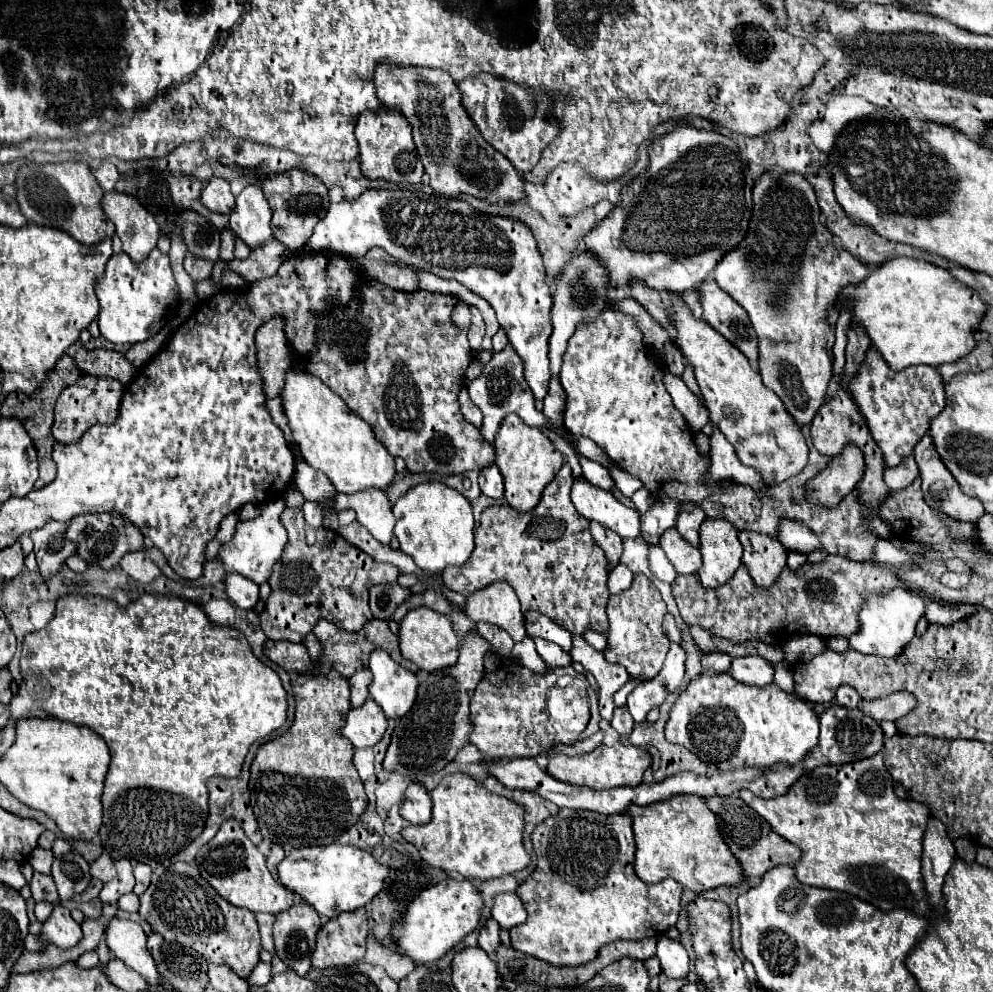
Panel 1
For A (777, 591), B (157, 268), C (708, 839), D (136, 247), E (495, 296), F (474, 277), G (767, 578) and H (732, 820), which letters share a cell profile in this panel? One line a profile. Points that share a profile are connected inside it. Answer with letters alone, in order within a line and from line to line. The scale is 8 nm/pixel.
A
B
C
D
E F
G
H

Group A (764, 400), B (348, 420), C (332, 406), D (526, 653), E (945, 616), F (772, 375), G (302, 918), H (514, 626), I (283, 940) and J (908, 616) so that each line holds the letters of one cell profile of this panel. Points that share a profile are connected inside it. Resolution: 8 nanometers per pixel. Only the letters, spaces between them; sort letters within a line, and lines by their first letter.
A
B C
D
E
F
G I
H
J

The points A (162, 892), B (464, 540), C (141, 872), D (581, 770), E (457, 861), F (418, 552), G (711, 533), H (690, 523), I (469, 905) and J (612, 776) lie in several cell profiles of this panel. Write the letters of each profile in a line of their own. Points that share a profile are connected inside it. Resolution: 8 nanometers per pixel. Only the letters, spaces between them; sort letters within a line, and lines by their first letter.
A
B F
C
D J
E
G
H
I

